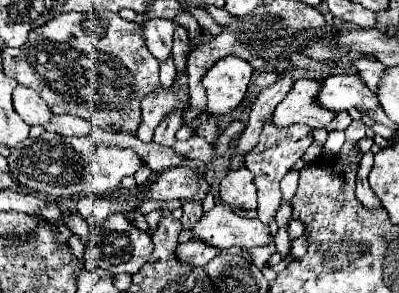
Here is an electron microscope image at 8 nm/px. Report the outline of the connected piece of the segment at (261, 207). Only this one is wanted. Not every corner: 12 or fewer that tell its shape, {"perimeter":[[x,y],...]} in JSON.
{"perimeter":[[265,123],[245,155],[255,175],[257,213],[271,225],[281,177],[309,147],[311,127]]}

